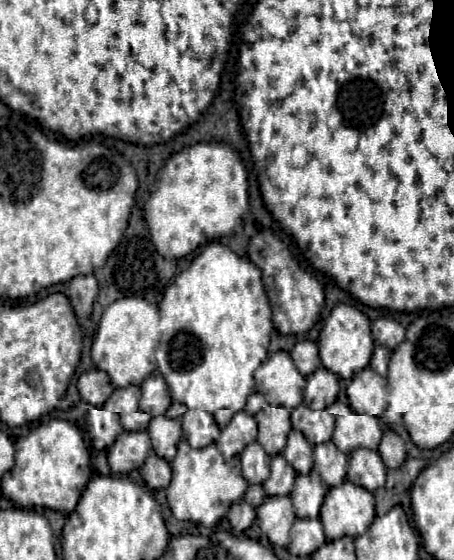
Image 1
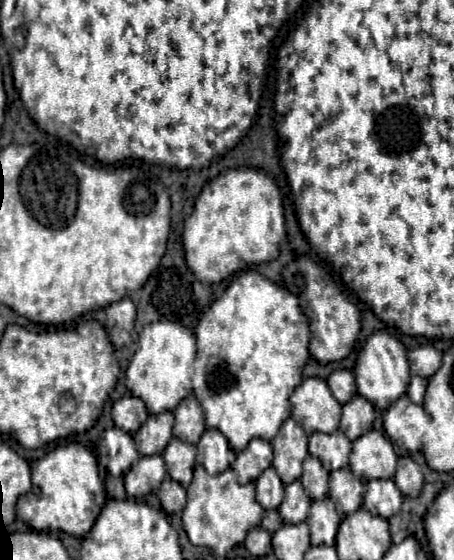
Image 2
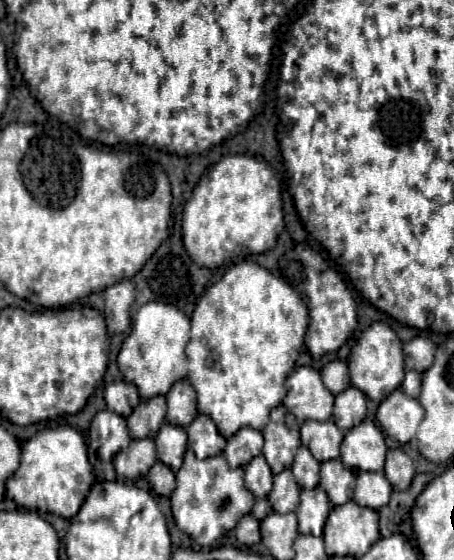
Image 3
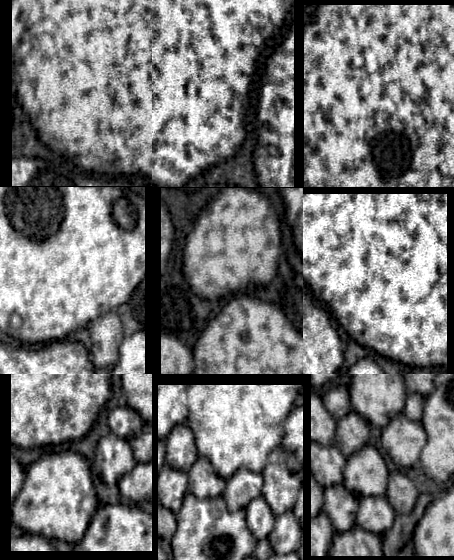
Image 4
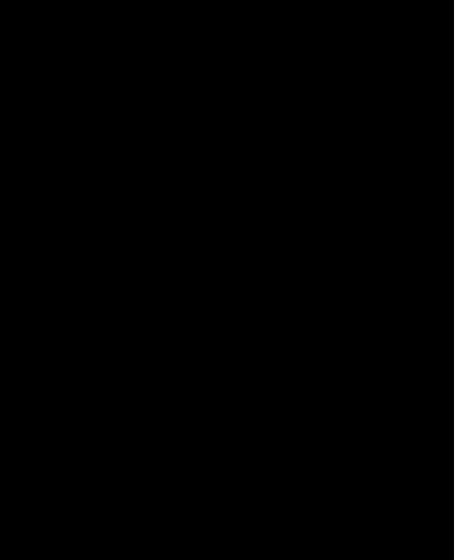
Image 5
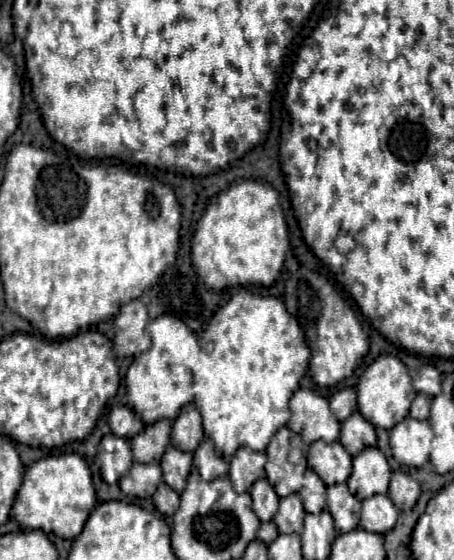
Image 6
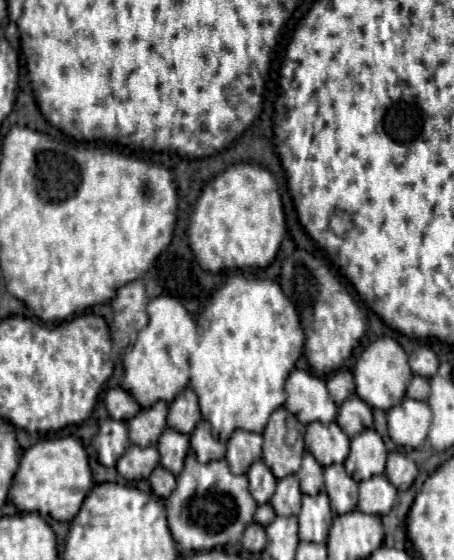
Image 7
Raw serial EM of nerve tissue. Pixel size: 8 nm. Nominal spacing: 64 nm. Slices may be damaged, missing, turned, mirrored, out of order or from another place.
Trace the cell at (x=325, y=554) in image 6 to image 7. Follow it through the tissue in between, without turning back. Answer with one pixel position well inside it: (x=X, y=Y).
(x=315, y=521)

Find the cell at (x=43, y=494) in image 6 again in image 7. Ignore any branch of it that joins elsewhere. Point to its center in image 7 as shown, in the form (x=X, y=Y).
(x=54, y=478)

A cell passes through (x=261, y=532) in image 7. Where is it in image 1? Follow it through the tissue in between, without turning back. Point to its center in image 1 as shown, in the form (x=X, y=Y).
(x=241, y=518)

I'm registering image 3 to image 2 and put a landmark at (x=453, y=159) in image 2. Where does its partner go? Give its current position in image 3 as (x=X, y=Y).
(x=453, y=152)

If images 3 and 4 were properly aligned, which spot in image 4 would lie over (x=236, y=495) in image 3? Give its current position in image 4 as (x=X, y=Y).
(x=237, y=536)

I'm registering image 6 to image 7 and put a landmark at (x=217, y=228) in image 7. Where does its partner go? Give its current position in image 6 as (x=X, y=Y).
(x=222, y=247)

